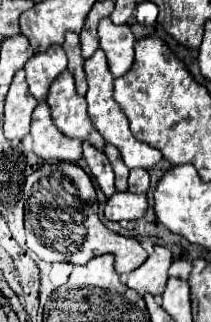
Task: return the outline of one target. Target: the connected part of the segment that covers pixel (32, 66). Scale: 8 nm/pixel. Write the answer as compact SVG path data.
M49 46L47 52L35 54L35 56L29 58L27 64L25 64L29 92L31 92L39 102L45 102L51 82L53 82L63 70L67 70L67 56L65 56L65 52L63 52L61 46Z

